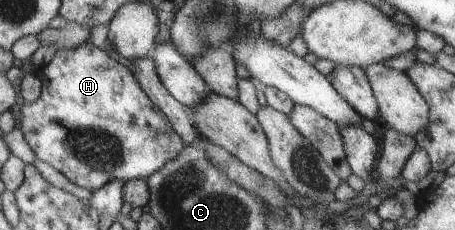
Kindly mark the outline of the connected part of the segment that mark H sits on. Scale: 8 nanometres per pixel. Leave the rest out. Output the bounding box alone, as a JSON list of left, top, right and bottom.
[17,41,185,193]

